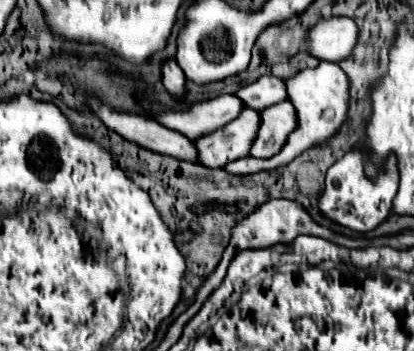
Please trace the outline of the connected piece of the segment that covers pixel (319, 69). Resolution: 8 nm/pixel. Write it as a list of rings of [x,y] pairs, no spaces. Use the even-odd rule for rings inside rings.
[[[321,61],[315,69],[299,71],[297,75],[287,79],[287,93],[289,93],[289,99],[291,99],[291,103],[295,103],[295,109],[299,113],[295,133],[289,135],[287,143],[283,145],[283,149],[277,155],[273,155],[269,159],[257,159],[257,157],[235,159],[225,167],[229,173],[249,175],[249,173],[257,173],[263,169],[275,169],[275,167],[287,165],[303,151],[329,141],[339,131],[339,127],[347,121],[347,115],[349,115],[347,107],[349,107],[349,99],[351,99],[349,97],[349,79],[347,79],[347,73],[339,67],[339,63]]]

